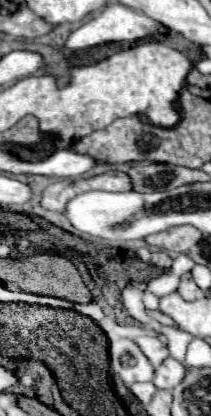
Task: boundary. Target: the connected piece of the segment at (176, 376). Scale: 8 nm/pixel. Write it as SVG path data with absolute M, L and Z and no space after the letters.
M165 359L159 367L155 367L155 377L153 377L153 385L157 389L173 389L177 387L183 377L185 377L187 369L183 363L175 361L175 359Z

